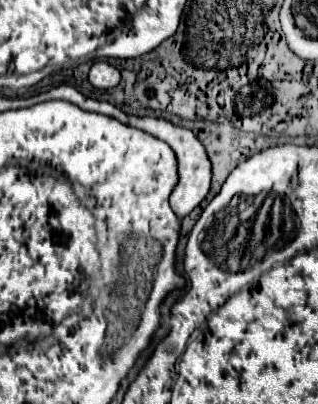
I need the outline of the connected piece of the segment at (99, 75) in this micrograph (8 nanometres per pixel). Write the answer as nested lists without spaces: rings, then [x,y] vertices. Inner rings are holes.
[[[95,61],[91,71],[89,71],[89,81],[97,89],[109,89],[109,87],[115,87],[121,81],[121,75],[119,75],[117,67],[113,67],[111,63]]]

